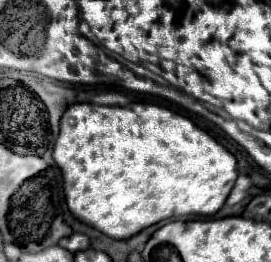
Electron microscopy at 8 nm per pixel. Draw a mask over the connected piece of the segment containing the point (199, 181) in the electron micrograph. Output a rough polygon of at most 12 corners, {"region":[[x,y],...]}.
{"region":[[146,102],[72,104],[54,162],[110,238],[212,216],[236,158]]}

